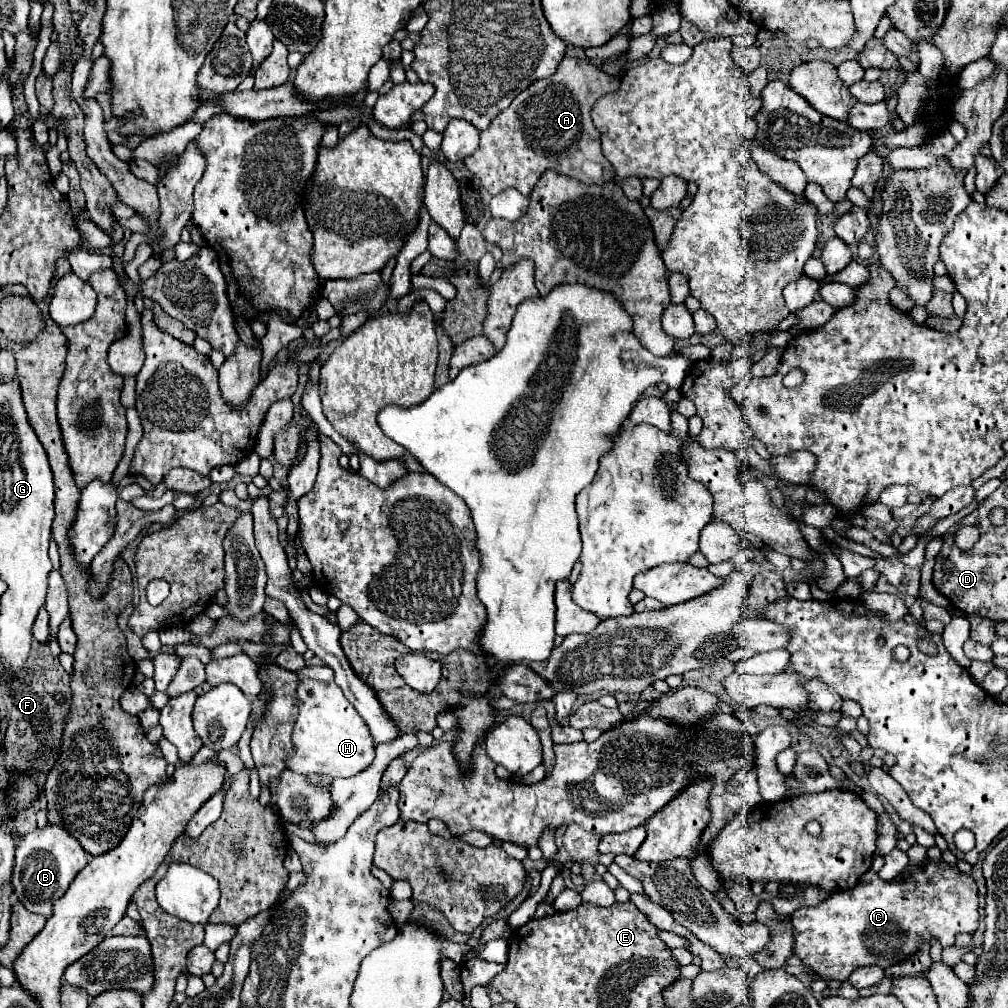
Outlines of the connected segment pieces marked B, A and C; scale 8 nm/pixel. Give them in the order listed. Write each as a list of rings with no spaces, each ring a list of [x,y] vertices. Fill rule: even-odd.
[[[45,826],[37,828],[35,832],[21,838],[17,850],[15,850],[15,864],[13,864],[13,892],[19,898],[19,902],[33,914],[51,916],[53,902],[61,898],[73,878],[87,866],[89,854],[83,850],[83,846],[61,826]]]
[[[565,56],[557,68],[557,72],[551,78],[533,82],[527,90],[523,90],[507,110],[503,110],[489,126],[489,130],[481,132],[481,144],[479,148],[465,160],[465,166],[481,180],[483,188],[497,196],[505,188],[515,188],[521,194],[531,194],[533,186],[541,178],[545,170],[555,170],[559,174],[571,176],[583,184],[605,184],[615,180],[615,170],[607,162],[607,158],[601,152],[599,132],[593,126],[591,120],[591,108],[597,98],[613,92],[619,88],[619,78],[611,76],[601,70],[599,64],[593,64],[589,60],[569,58]]]
[[[927,860],[923,868],[913,868],[913,876],[907,876],[907,880],[903,880],[901,876],[895,878],[893,882],[883,882],[873,870],[869,870],[867,874],[861,876],[855,888],[835,892],[819,906],[797,908],[797,912],[793,912],[791,926],[795,940],[795,956],[799,956],[803,964],[821,978],[843,982],[859,966],[877,964],[881,968],[887,968],[913,956],[917,952],[921,938],[925,940],[937,938],[943,944],[943,948],[955,944],[955,934],[959,932],[973,934],[977,930],[979,924],[977,908],[979,900],[975,880],[945,862],[937,864]]]

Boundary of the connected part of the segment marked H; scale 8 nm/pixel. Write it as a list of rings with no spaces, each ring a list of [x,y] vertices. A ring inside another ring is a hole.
[[[299,680],[297,686],[299,716],[293,728],[293,756],[285,758],[285,766],[299,774],[325,774],[329,778],[351,778],[371,766],[375,758],[375,742],[351,702],[343,696],[335,682]]]

